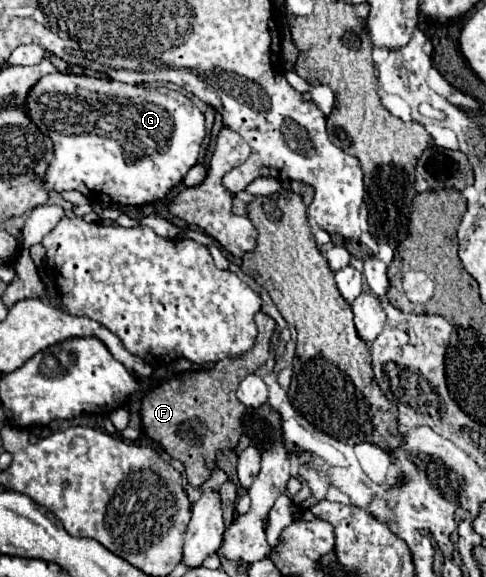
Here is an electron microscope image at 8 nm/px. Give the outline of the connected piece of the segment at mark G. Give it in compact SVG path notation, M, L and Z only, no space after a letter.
M54 72L54 74L42 76L42 80L38 80L38 84L34 84L34 88L30 88L30 96L26 96L24 110L26 110L26 116L30 116L30 120L34 120L38 130L54 142L54 158L48 164L46 174L42 176L42 182L46 184L46 188L54 190L54 192L76 190L76 192L88 196L90 200L104 202L104 204L108 202L108 204L120 204L120 206L144 206L144 204L150 204L150 202L166 196L174 186L178 186L182 182L186 172L196 164L200 144L206 136L206 132L204 132L204 114L182 92L162 88L162 86L150 88L150 86L142 86L142 84L122 84L122 82L116 82L116 80L110 80L110 78L92 78L92 76L84 76L84 74Z

